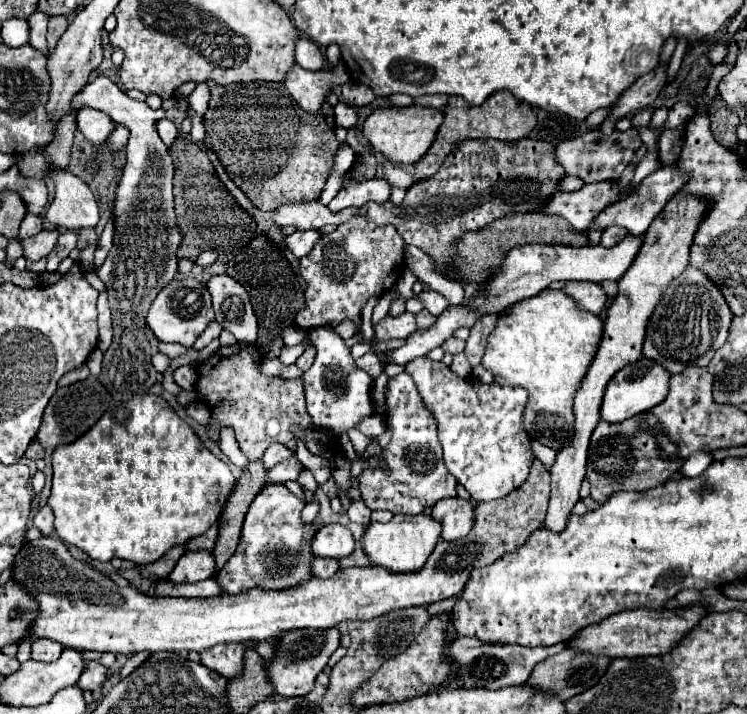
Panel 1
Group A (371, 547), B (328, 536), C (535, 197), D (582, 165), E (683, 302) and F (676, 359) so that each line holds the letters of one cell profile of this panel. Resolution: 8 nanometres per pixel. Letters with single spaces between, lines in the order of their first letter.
A
B
C
D
E F

